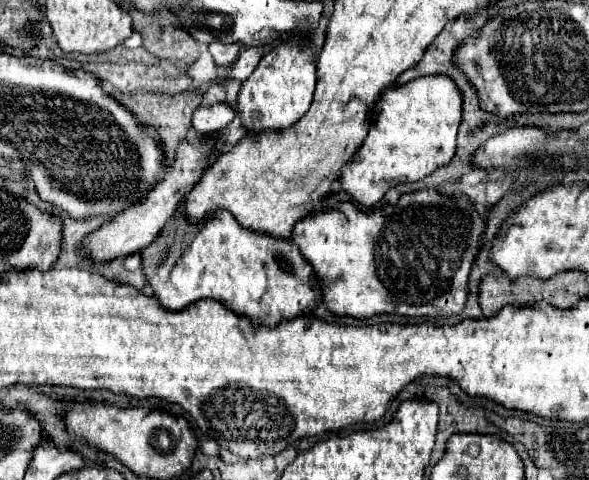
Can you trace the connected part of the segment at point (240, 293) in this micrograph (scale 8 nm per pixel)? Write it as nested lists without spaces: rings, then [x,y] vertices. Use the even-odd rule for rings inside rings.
[[[179,206],[159,238],[141,252],[141,272],[163,308],[179,312],[199,298],[213,298],[231,308],[231,312],[255,320],[255,324],[279,324],[281,320],[291,320],[321,302],[319,292],[315,292],[315,280],[311,280],[311,266],[299,256],[299,248],[293,248],[291,242],[239,226],[225,208],[217,208],[215,214],[199,222],[191,222],[183,212],[183,206]]]

